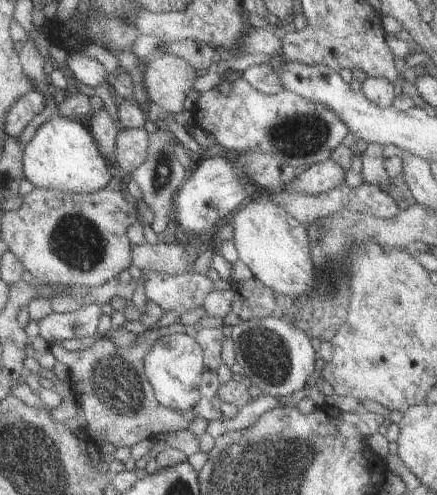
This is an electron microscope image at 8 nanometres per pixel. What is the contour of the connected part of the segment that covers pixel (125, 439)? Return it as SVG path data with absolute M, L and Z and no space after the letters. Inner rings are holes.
M176 322L160 328L146 328L144 332L137 334L137 343L131 347L118 348L105 336L98 336L92 346L77 351L68 351L54 343L49 345L49 353L68 368L70 392L80 408L78 420L87 428L88 436L94 439L103 434L105 442L112 444L114 448L132 447L144 438L152 439L186 429L196 417L207 421L223 418L220 411L210 404L219 387L216 378L221 375L220 345L223 338L221 327L205 328L197 323L182 325ZM172 333L186 333L191 336L205 355L205 371L201 375L199 398L194 406L186 410L162 406L154 398L150 383L143 373L141 358L160 337Z

